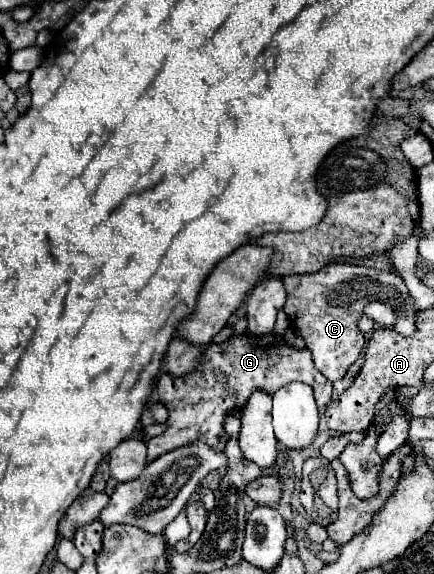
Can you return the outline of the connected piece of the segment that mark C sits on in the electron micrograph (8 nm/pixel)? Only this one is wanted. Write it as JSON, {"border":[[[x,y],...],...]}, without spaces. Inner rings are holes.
{"border":[[[334,262],[326,264],[326,268],[314,274],[288,276],[284,278],[284,286],[288,294],[284,312],[288,314],[294,328],[304,336],[306,348],[312,352],[316,368],[332,382],[340,380],[348,372],[364,348],[364,338],[356,322],[368,302],[381,300],[394,306],[396,322],[392,330],[398,334],[410,336],[416,330],[418,308],[412,304],[404,280],[392,272],[354,266],[348,262]]]}

